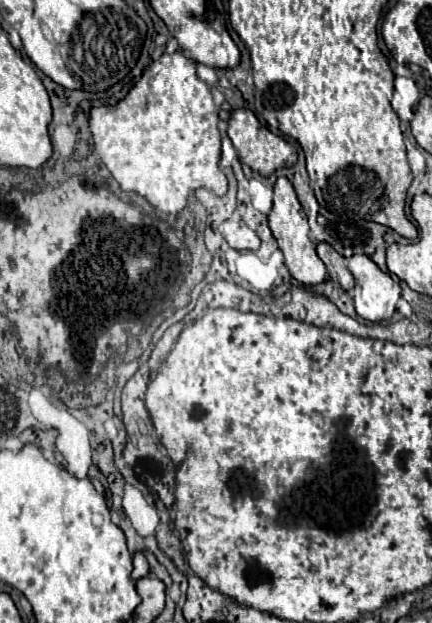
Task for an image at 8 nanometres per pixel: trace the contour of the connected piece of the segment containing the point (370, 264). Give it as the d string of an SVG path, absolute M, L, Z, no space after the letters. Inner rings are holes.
M365 254L351 256L347 268L355 276L353 300L357 316L369 322L389 320L395 312L397 300L401 298L399 282L381 272L379 266Z

